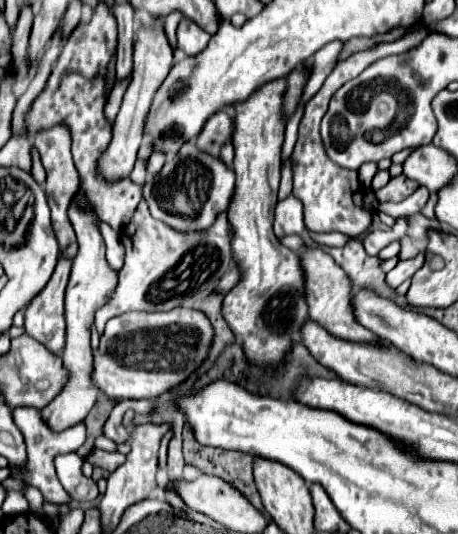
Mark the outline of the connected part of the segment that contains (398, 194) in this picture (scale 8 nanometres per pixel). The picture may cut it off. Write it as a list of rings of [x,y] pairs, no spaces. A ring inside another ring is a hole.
[[[400,174],[400,176],[392,178],[386,186],[382,186],[380,190],[376,190],[374,194],[376,194],[376,198],[378,198],[380,202],[402,202],[402,200],[408,198],[418,186],[420,186],[418,182],[414,182],[414,180],[410,180],[408,176]]]

